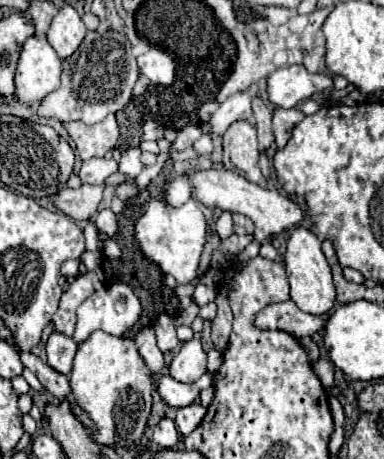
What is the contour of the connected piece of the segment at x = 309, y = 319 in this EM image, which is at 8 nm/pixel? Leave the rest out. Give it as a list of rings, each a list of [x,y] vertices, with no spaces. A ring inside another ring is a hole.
[[[291,299],[283,301],[283,303],[273,303],[269,307],[265,307],[257,319],[255,325],[259,329],[281,329],[291,333],[293,337],[301,339],[305,335],[315,335],[319,331],[323,331],[323,327],[327,325],[327,319],[321,315],[311,315],[311,313],[303,313]]]

